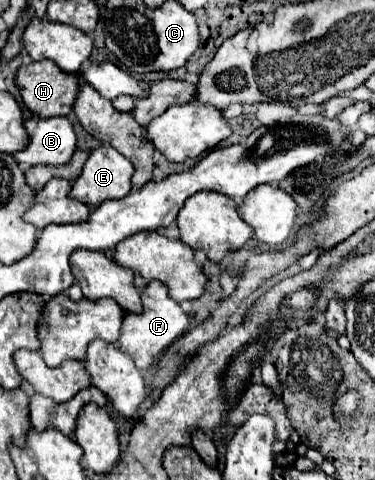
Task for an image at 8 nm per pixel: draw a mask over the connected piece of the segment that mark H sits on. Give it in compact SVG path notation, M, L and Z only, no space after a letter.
M41 60L41 62L31 62L31 64L19 68L17 86L21 90L23 104L31 110L31 114L35 114L39 118L67 116L71 112L73 100L79 90L79 76L61 72L59 66L53 64L53 60Z

